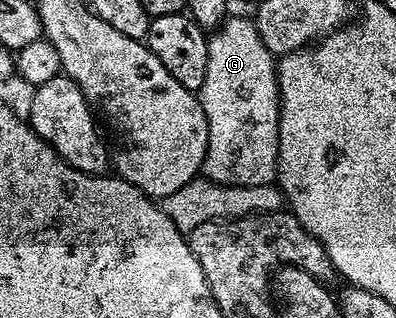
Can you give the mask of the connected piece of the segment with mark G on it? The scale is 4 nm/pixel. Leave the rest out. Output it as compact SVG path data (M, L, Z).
M227 16L209 36L208 71L204 83L197 90L198 101L208 119L208 151L202 164L202 173L221 185L256 187L275 184L278 176L278 132L280 131L280 95L278 94L278 67L275 54L264 47L253 20L247 17Z

